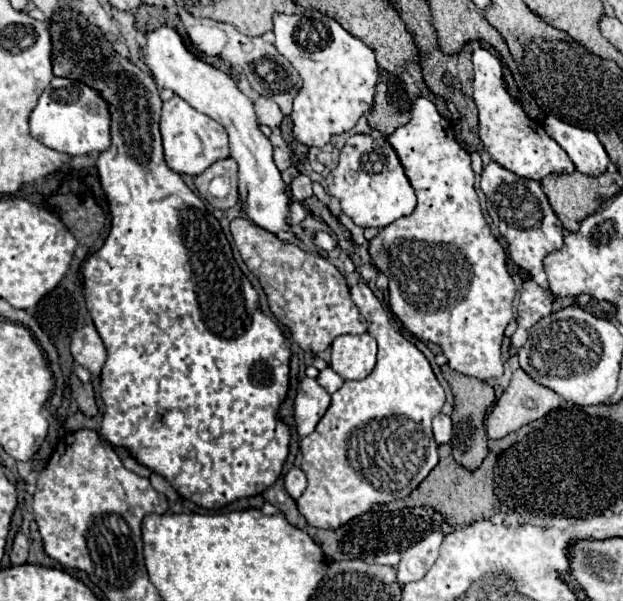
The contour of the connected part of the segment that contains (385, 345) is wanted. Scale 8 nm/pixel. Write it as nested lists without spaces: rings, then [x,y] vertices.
[[[366,283],[350,287],[350,295],[368,323],[368,333],[378,341],[378,361],[366,379],[346,381],[344,387],[332,395],[332,405],[320,419],[314,433],[300,441],[302,471],[308,477],[308,487],[296,505],[308,525],[318,529],[336,529],[370,511],[372,505],[392,503],[396,499],[408,497],[438,465],[438,443],[432,435],[432,419],[442,413],[446,403],[442,385],[438,383],[424,353],[400,333],[392,321],[390,311],[378,301]]]

